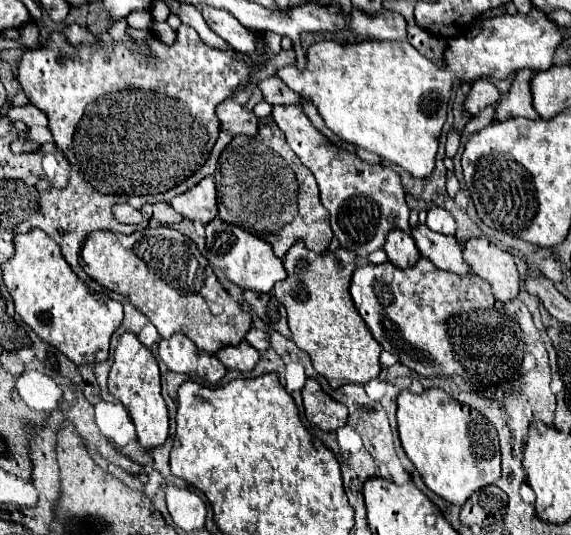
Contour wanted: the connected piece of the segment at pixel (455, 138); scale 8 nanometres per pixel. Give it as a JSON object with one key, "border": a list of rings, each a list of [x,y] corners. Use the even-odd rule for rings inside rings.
{"border":[[[452,129],[452,131],[448,133],[448,141],[446,141],[446,155],[448,155],[450,159],[456,155],[458,145],[460,145],[460,133],[458,133],[456,129]]]}

